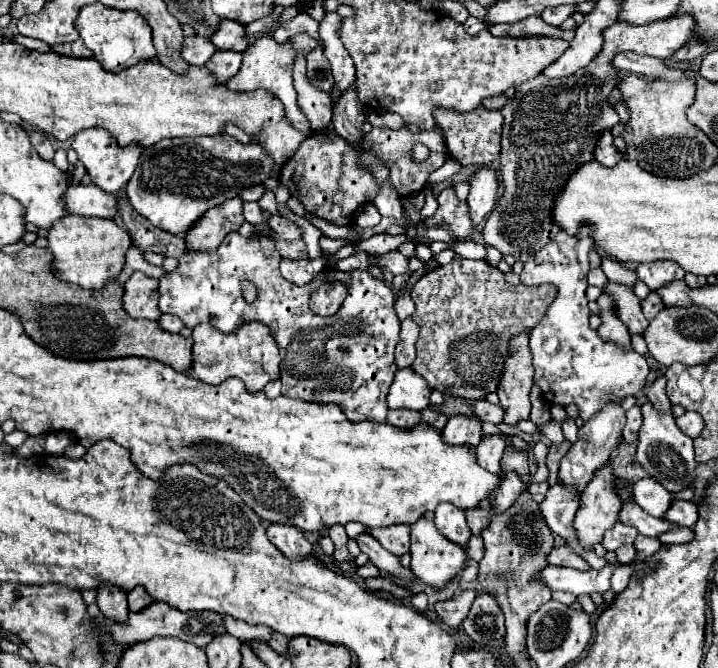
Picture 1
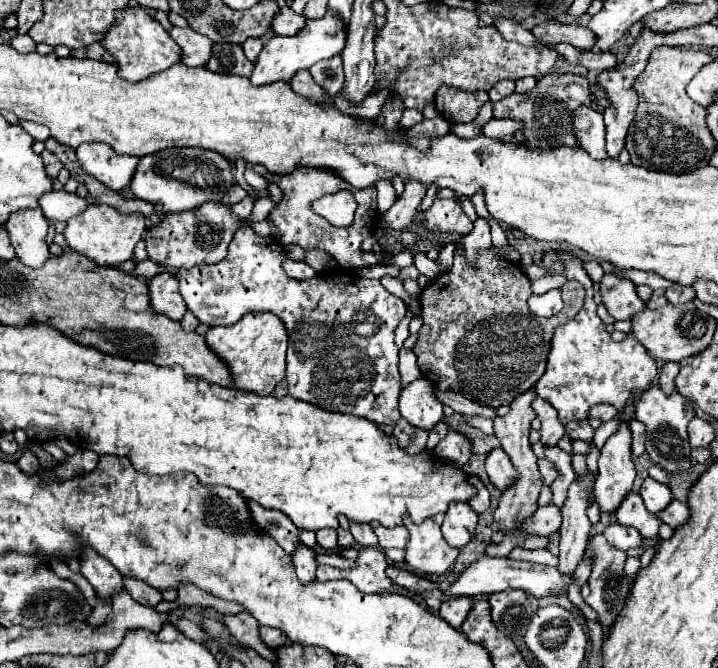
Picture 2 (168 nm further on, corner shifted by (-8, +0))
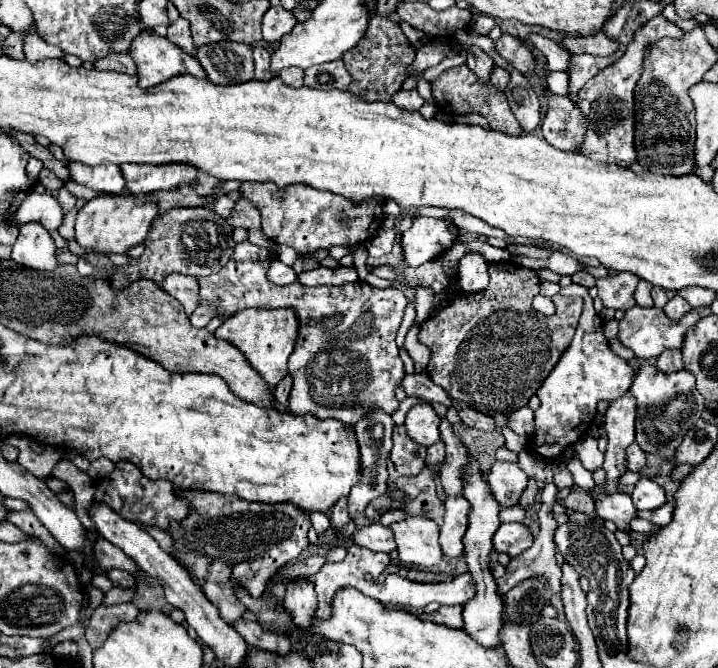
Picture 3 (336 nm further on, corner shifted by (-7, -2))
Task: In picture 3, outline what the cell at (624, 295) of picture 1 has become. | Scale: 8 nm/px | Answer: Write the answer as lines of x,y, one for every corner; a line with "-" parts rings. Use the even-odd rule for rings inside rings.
619,272
615,276
607,276
607,278
597,278
595,286
599,290
599,298
603,302
605,308
613,308
613,310
629,310
635,306
635,298
633,292
637,288
639,278
633,274
625,274

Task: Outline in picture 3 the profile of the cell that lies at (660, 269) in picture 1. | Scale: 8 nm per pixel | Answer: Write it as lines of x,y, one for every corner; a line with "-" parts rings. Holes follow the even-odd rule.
675,296
675,298
671,298
671,300
665,304
663,310
665,310
665,314
667,314
669,318
675,318
675,320
679,318
679,320
681,320
681,318
691,310
691,306
689,306
689,302
685,302
681,296

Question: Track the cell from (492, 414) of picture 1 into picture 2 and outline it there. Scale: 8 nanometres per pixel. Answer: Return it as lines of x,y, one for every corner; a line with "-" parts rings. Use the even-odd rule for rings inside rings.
436,392
436,396
438,396
438,400
442,404
448,404
458,414
464,414
464,416
482,416
482,418
490,418
490,420
496,418
496,410
486,408
482,404
476,404
474,400
464,398
458,392

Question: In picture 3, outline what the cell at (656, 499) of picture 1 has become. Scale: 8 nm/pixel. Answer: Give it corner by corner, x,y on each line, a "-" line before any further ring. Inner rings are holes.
641,476
639,482
635,484
631,498
633,498
633,504
637,506
637,510
653,510
653,508
665,504
663,488
645,476

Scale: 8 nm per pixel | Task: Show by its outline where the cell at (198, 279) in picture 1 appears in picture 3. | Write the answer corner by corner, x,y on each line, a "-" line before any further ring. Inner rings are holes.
249,240
235,246
229,262
209,278
199,278
201,304
219,304
219,316
233,316
243,308
285,308
291,306
299,318
299,338
295,352
289,358
289,374
293,376
293,390
289,396
289,410
293,414
313,414
315,418
333,418
345,426
353,426
369,406
381,406
387,414
393,414
399,406
395,400
395,388
405,376
403,360
395,344
395,334
403,320
407,298
397,288
375,288
367,282
347,282
341,286
315,286
305,288
301,284
273,286
265,278
271,254

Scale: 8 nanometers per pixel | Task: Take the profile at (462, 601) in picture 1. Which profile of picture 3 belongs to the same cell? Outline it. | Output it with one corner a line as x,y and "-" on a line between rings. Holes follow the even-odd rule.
441,606
433,614
419,614
421,620
429,620
435,624
443,624
449,628
463,628
463,606

